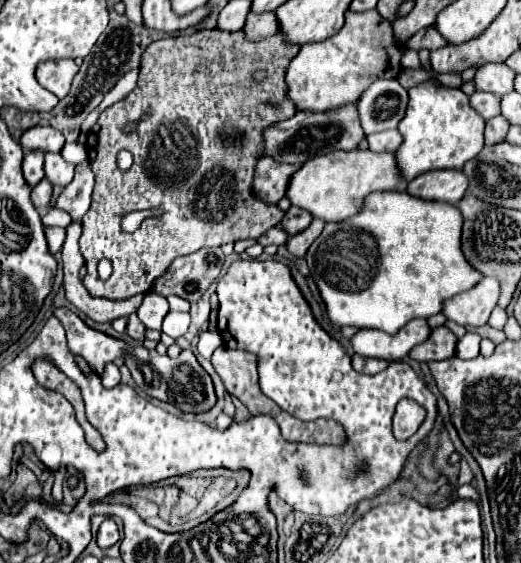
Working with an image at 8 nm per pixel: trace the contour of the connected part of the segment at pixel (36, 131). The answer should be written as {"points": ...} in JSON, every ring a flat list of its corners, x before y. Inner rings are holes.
{"points":[[37,125,31,127,23,133,21,137,21,145,25,151,51,151,51,153,59,153,65,145,65,137,53,129,51,125]]}

